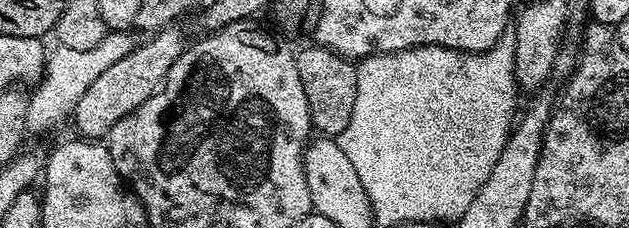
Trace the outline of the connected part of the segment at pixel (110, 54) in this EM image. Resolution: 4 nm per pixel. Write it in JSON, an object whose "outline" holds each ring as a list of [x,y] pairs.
{"outline":[[[109,31],[103,41],[99,41],[99,45],[95,45],[93,49],[67,49],[58,46],[57,52],[48,56],[45,74],[36,86],[37,92],[29,99],[29,131],[45,131],[48,127],[55,126],[64,115],[66,118],[79,101],[79,97],[87,93],[91,81],[95,81],[95,77],[115,65],[115,61],[123,61],[123,57],[133,51],[135,40],[131,36],[132,34],[123,31]]]}

